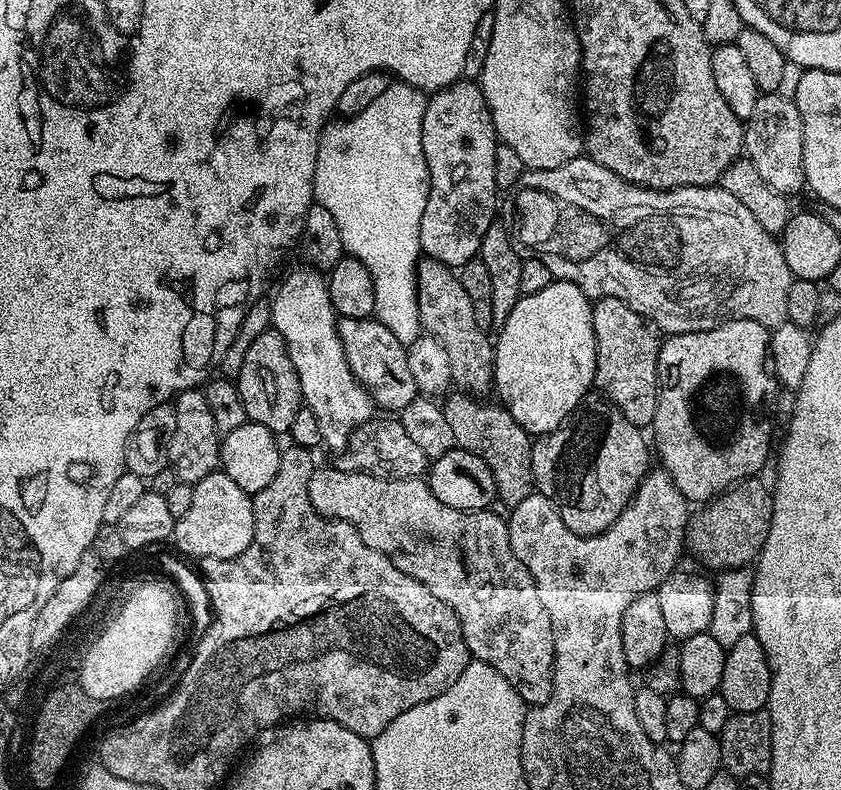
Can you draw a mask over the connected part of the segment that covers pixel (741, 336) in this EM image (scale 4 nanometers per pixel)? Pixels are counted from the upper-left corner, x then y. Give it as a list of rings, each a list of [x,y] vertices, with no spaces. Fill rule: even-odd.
[[[726,320],[723,324],[715,324],[710,330],[701,332],[691,332],[690,334],[669,335],[660,345],[658,354],[658,382],[660,383],[660,393],[658,398],[658,410],[656,417],[652,419],[650,432],[656,435],[654,440],[654,452],[660,455],[663,471],[678,486],[678,490],[683,494],[684,499],[689,502],[707,502],[716,499],[722,492],[728,491],[734,484],[739,484],[741,480],[746,480],[757,475],[756,472],[768,460],[768,447],[772,444],[772,424],[768,421],[768,396],[772,396],[778,389],[778,381],[770,371],[770,357],[768,354],[769,329],[764,328],[758,322],[749,320]]]

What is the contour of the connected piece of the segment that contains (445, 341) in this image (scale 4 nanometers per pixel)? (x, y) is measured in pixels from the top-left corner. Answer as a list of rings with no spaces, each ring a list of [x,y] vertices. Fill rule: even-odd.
[[[421,258],[416,264],[416,301],[421,329],[433,336],[450,358],[450,374],[455,387],[472,394],[489,391],[494,380],[494,344],[489,333],[474,318],[474,302],[466,294],[459,275],[442,262]]]

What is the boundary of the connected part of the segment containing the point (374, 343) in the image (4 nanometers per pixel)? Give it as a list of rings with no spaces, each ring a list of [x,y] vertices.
[[[341,316],[336,321],[336,329],[350,370],[356,375],[356,381],[364,385],[377,409],[389,408],[392,411],[389,413],[396,414],[418,399],[414,374],[410,374],[407,347],[398,342],[380,320]]]

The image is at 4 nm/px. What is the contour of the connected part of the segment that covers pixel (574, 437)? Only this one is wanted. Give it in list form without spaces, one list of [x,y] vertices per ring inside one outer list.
[[[603,398],[592,399],[585,399],[584,403],[579,404],[552,432],[537,435],[532,445],[532,479],[534,481],[535,491],[541,492],[556,507],[558,514],[562,518],[562,522],[566,522],[566,526],[570,526],[570,530],[574,530],[574,534],[578,534],[579,536],[596,536],[599,532],[605,532],[622,514],[625,506],[632,501],[632,496],[650,471],[650,465],[648,465],[650,444],[649,441],[648,444],[644,441],[645,433],[641,429],[635,428],[630,422],[630,418],[626,418],[626,414],[622,414],[622,410],[618,410],[613,404],[608,403],[607,400]]]

